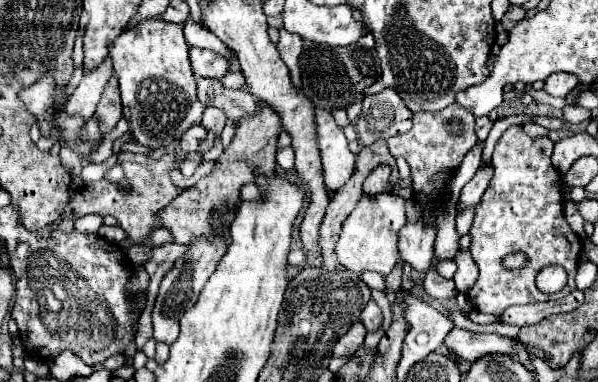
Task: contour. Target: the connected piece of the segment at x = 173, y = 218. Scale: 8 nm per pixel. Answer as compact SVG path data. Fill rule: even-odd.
M261 104L261 112L257 116L245 116L245 120L239 120L237 132L231 140L231 144L223 150L223 154L215 160L215 166L207 176L203 176L197 184L183 190L181 196L175 196L169 208L161 212L161 228L169 230L173 236L173 242L177 244L189 244L197 236L209 236L209 212L213 208L225 208L223 204L239 204L239 188L245 182L253 182L251 166L259 166L265 174L275 172L275 152L277 152L277 138L281 132L281 116L273 112L273 108Z

